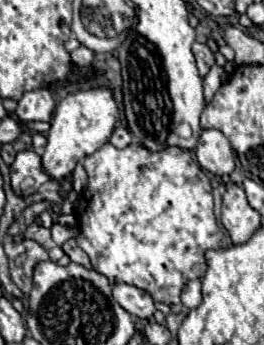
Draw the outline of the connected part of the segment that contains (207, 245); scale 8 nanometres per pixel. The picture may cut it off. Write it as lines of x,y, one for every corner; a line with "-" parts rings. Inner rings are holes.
105,143
101,151
83,159
83,167
89,175
89,185
77,207
77,241
89,255
93,269
105,275
111,285
127,283
147,291
153,301
179,303
183,285
205,275
205,251
225,247
225,243
221,243
223,233
213,215
213,195
207,173
201,171
185,149
167,147
163,151
149,151
141,143
131,143
125,149

